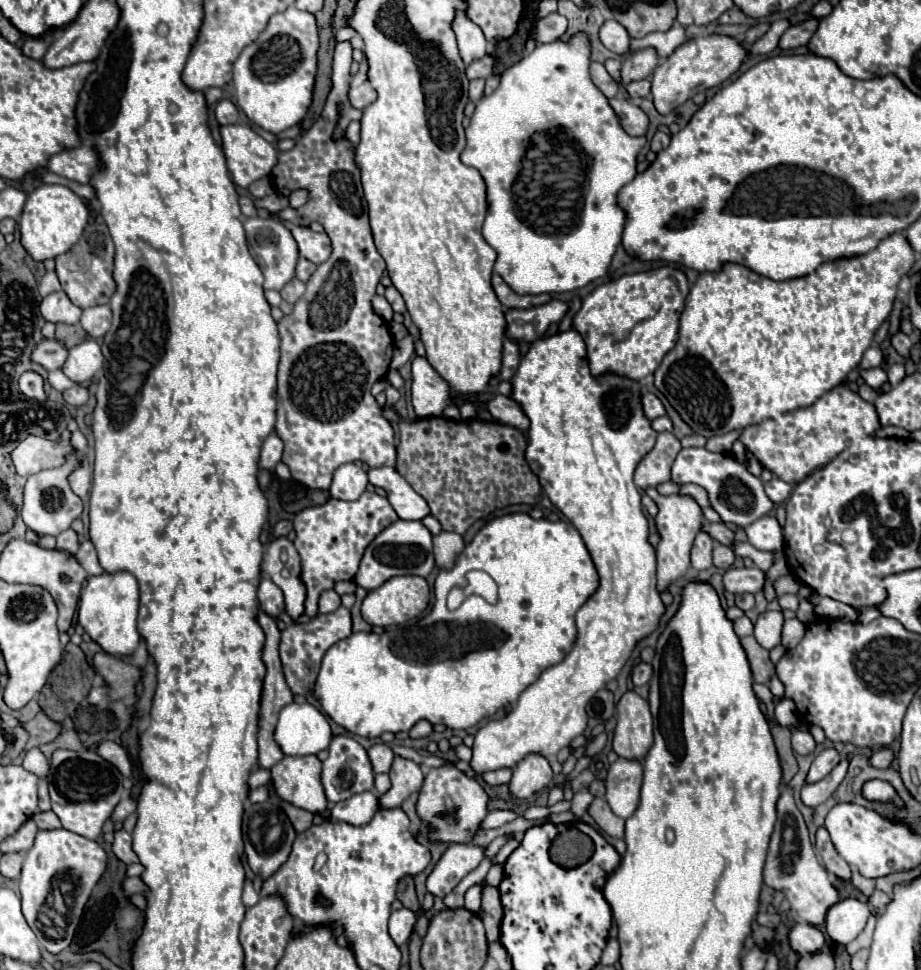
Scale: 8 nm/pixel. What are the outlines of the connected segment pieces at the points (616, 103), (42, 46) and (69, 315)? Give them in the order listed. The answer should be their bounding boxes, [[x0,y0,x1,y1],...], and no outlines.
[[610,97,648,137],[22,33,54,61],[40,291,82,323]]

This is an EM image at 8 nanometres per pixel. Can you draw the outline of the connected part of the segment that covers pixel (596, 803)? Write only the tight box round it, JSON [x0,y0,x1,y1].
[588,797,624,837]

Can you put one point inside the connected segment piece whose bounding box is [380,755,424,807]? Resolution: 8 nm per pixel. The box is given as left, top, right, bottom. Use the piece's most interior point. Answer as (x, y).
(406, 776)

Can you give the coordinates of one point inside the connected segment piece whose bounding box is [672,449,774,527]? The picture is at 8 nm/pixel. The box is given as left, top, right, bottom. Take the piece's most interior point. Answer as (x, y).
(738, 496)

